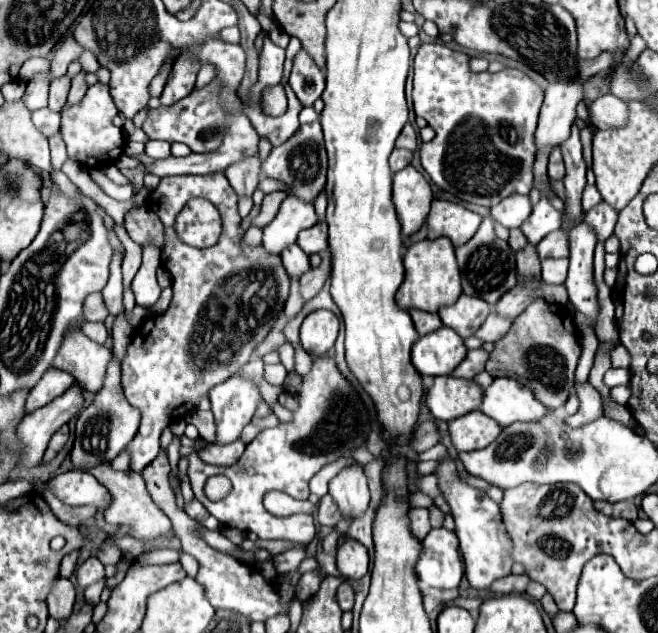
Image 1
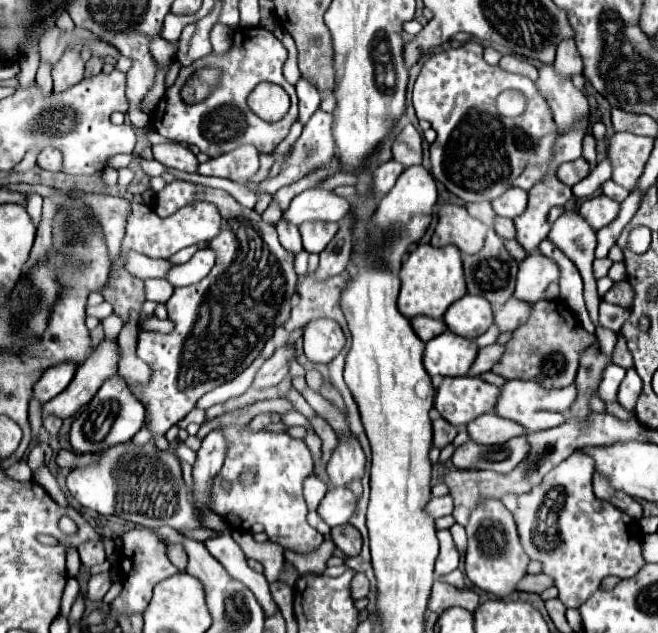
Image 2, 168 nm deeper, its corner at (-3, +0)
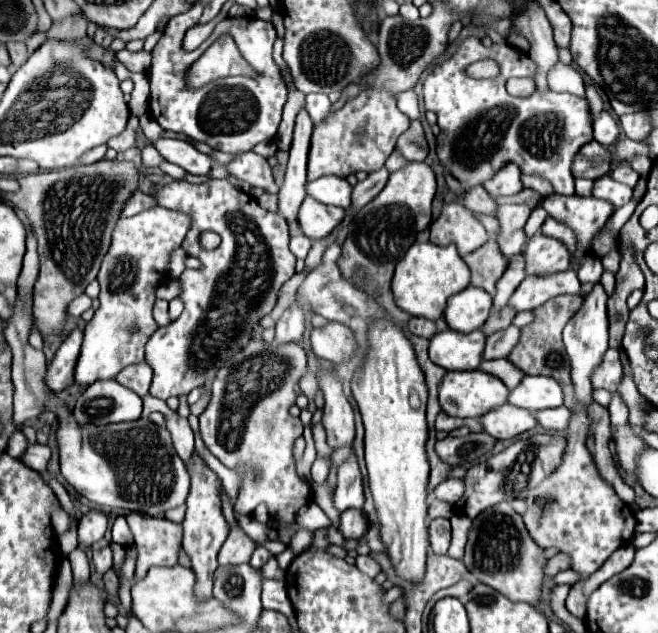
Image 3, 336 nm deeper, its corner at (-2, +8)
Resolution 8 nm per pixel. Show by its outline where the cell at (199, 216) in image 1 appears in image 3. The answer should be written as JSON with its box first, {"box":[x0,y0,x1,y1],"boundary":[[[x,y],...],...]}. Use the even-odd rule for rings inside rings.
{"box":[74,207,190,385],"boundary":[[[152,207],[140,215],[122,217],[116,223],[112,245],[98,273],[100,307],[84,329],[84,343],[74,377],[76,383],[92,385],[98,379],[112,379],[124,367],[144,361],[144,345],[158,329],[152,317],[156,289],[170,277],[170,255],[182,245],[188,229],[190,217],[166,207]]]}

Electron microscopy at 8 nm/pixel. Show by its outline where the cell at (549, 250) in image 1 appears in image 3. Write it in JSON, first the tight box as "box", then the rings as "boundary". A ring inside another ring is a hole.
{"box":[542,193,614,251],"boundary":[[[558,193],[548,195],[542,201],[542,207],[550,217],[568,223],[576,231],[576,239],[580,241],[584,251],[588,251],[594,233],[602,229],[606,225],[606,219],[610,219],[610,215],[614,213],[614,205],[606,203],[604,199],[580,195],[564,197]]]}

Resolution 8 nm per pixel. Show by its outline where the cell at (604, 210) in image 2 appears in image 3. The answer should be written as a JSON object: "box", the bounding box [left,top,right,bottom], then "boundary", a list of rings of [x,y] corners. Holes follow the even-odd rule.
{"box":[594,175,632,207],"boundary":[[[606,175],[594,181],[594,197],[602,197],[614,207],[622,207],[632,199],[632,187],[626,187],[624,183],[618,183]]]}

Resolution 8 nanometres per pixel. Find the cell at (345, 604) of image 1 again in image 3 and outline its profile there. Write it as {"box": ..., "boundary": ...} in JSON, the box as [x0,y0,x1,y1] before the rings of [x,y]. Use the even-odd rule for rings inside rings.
{"box":[356,555,380,577],"boundary":[[[360,555],[360,557],[356,559],[356,567],[358,567],[360,571],[364,571],[366,575],[370,575],[370,577],[376,577],[376,575],[380,573],[380,565],[378,565],[370,555]]]}

